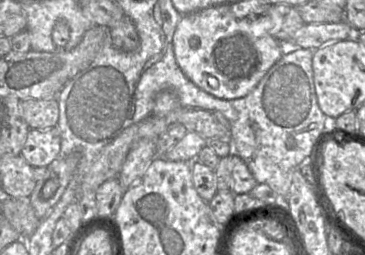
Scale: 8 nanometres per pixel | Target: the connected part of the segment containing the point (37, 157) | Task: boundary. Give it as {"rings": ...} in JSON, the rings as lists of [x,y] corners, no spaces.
{"rings":[[[59,128],[30,129],[20,155],[33,167],[49,166],[60,155]]]}

